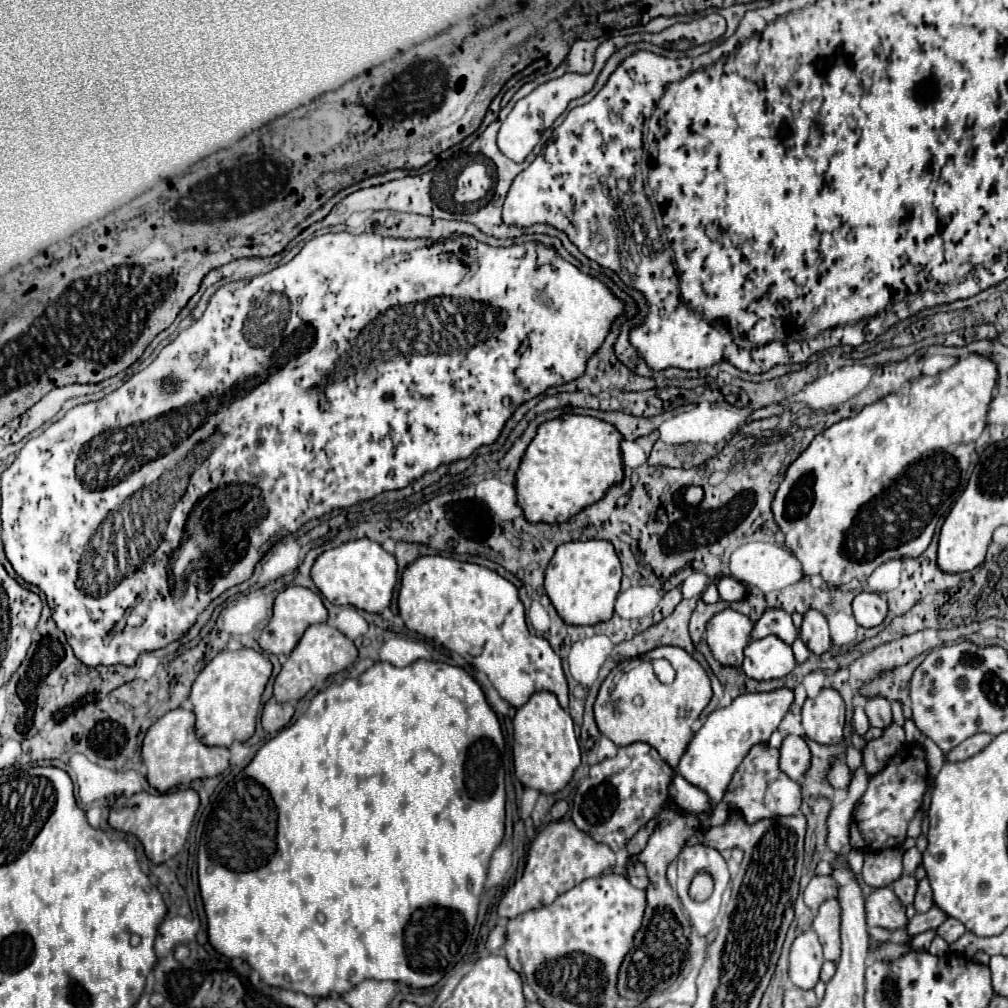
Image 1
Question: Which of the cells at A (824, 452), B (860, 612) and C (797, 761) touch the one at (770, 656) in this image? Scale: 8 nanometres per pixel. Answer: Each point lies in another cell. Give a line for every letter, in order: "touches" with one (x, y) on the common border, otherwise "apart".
A: apart
B: apart
C: apart

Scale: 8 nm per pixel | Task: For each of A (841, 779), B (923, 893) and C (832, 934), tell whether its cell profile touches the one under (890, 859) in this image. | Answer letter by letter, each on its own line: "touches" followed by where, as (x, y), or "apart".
A: apart
B: apart
C: apart

